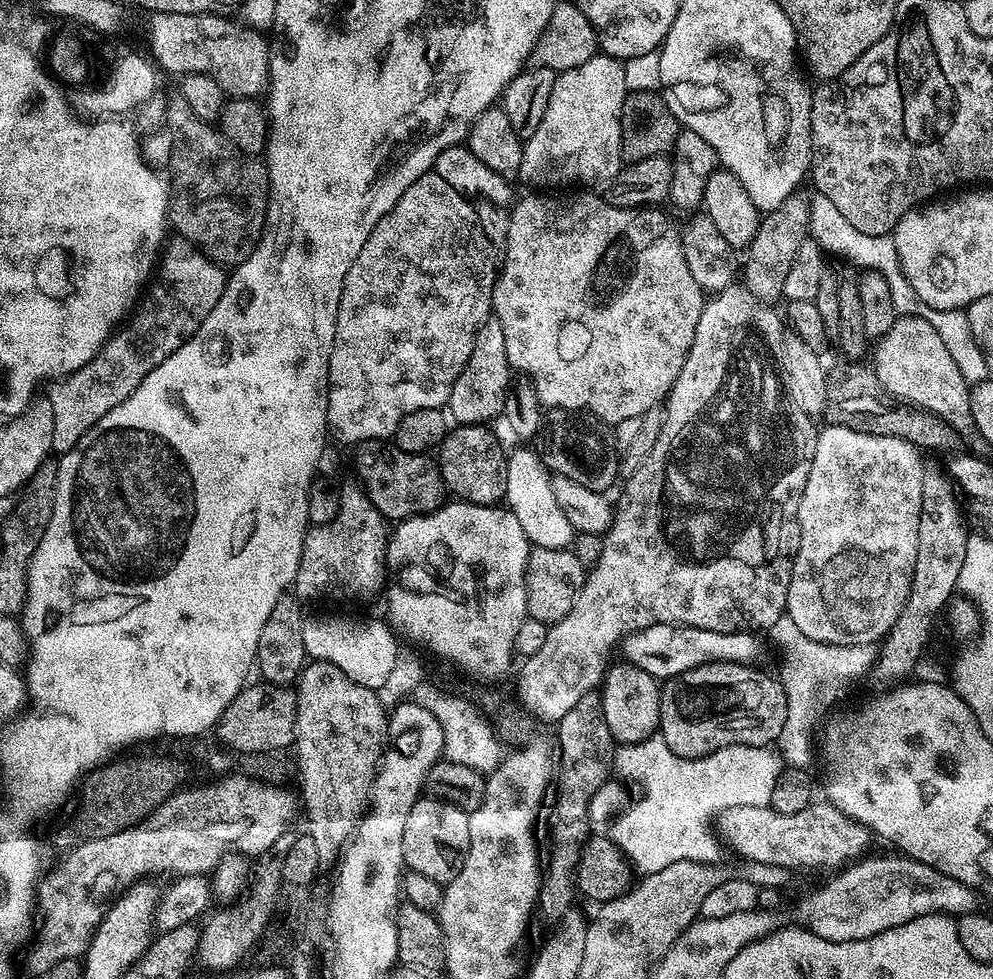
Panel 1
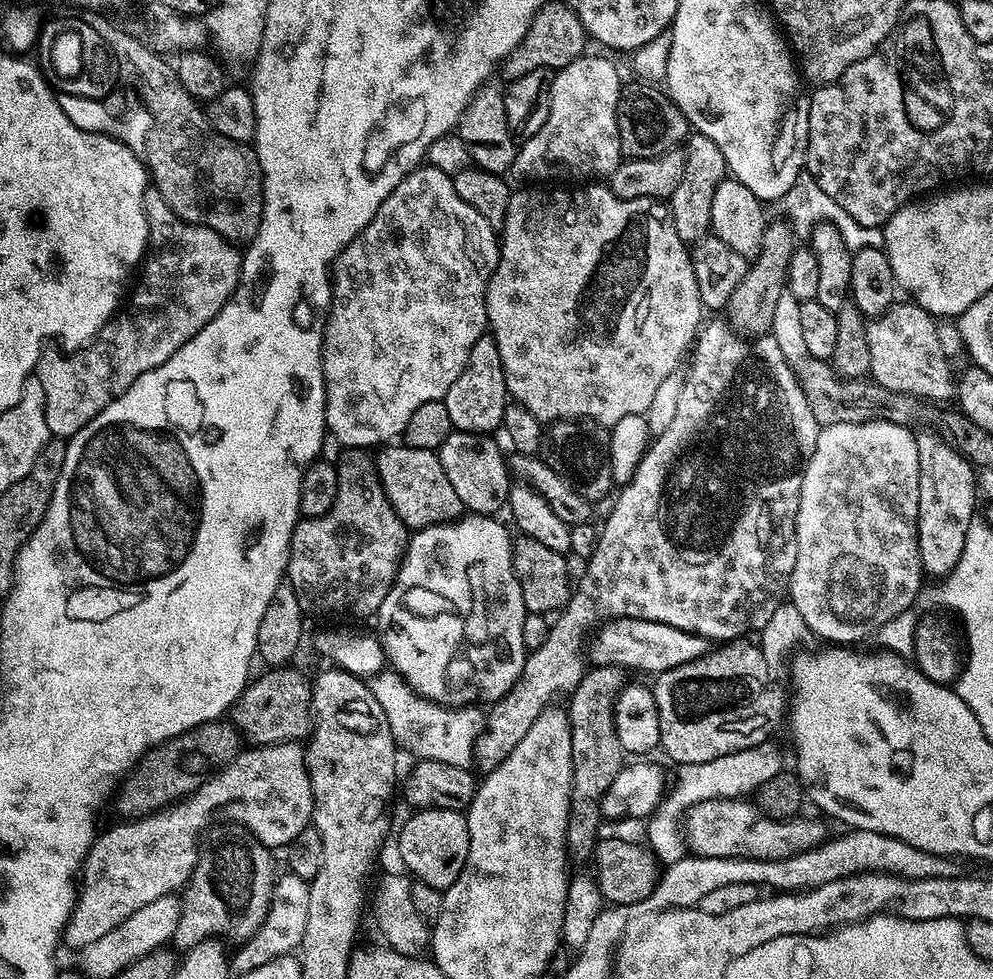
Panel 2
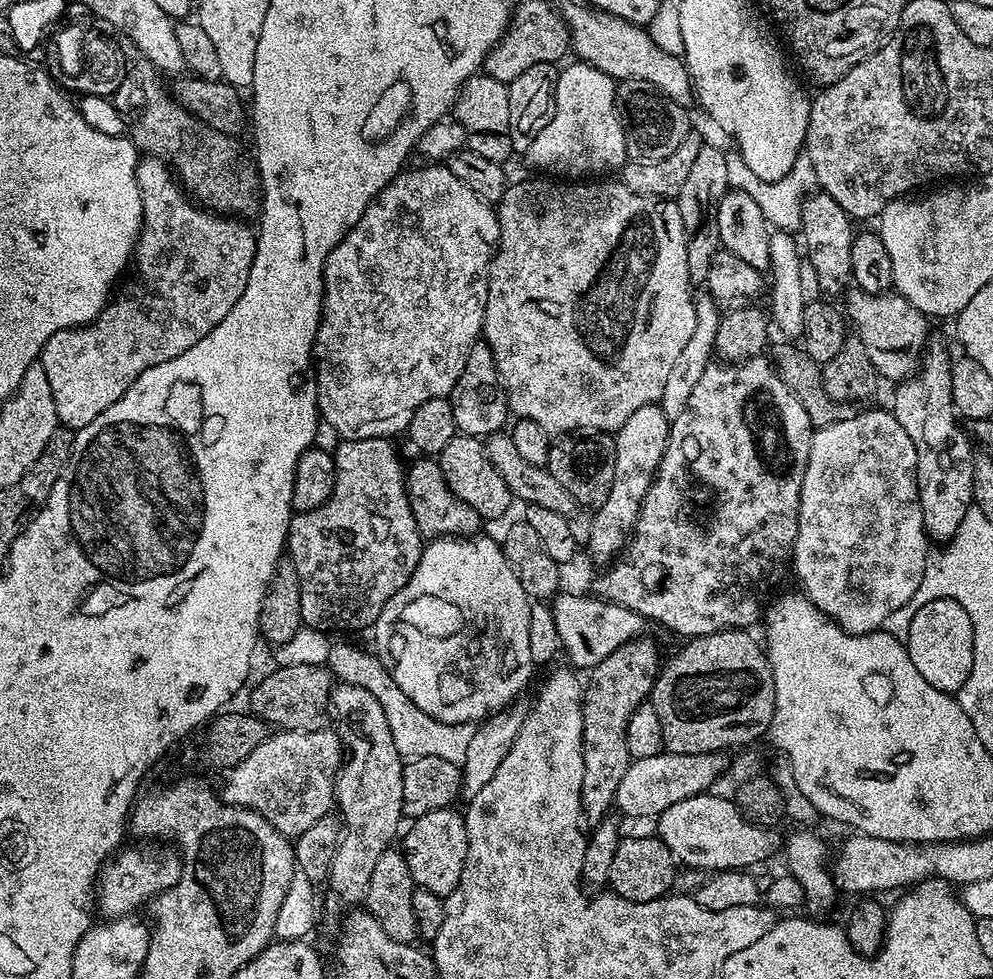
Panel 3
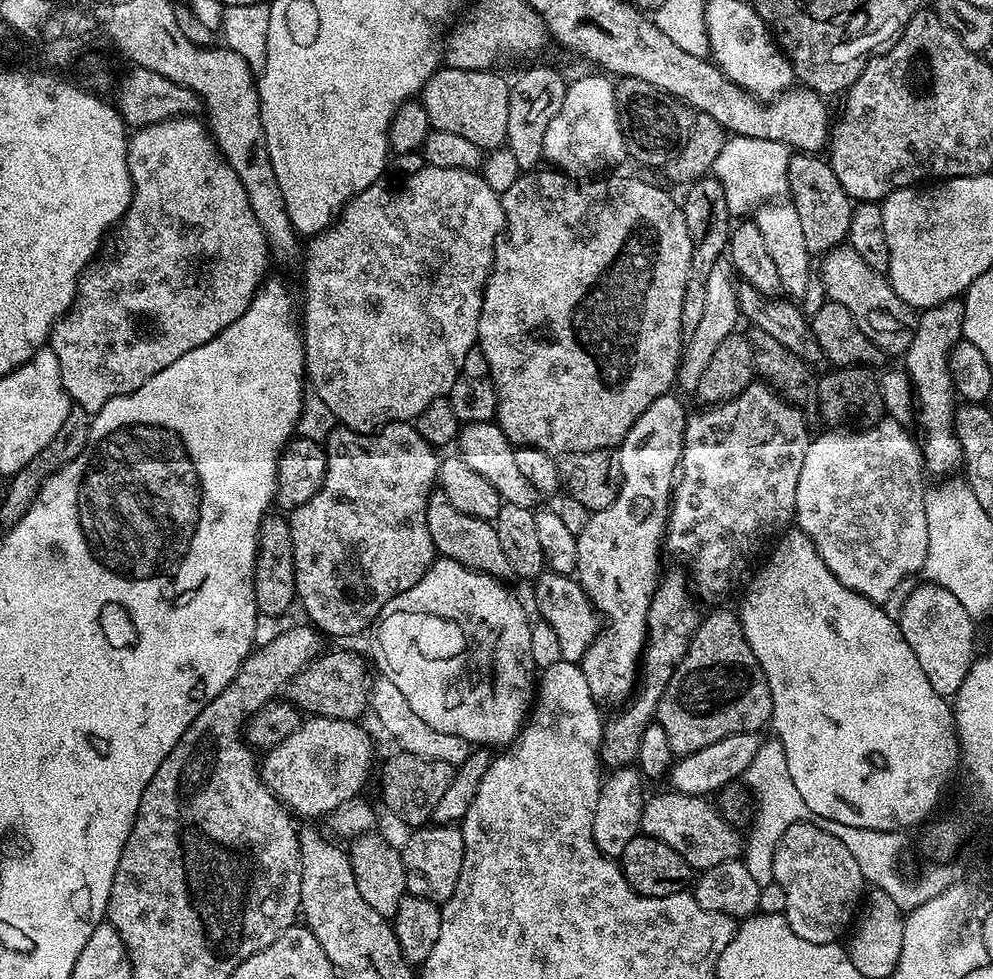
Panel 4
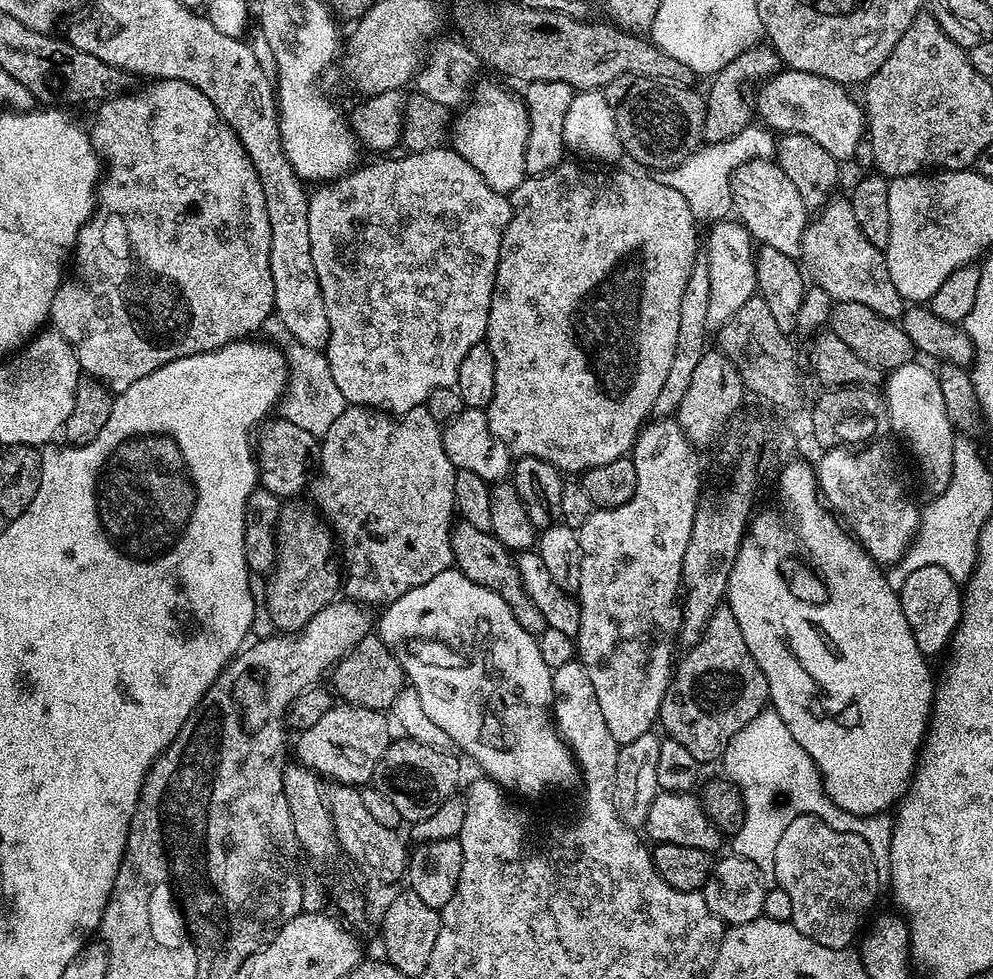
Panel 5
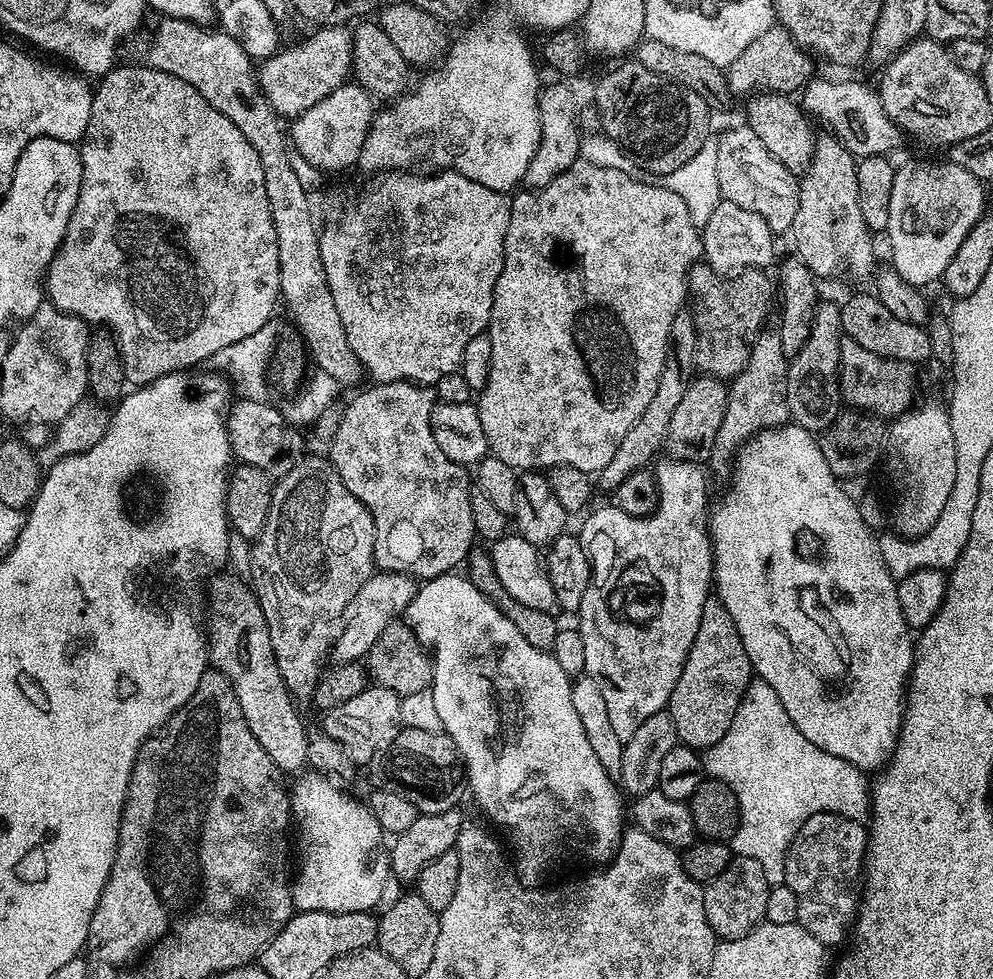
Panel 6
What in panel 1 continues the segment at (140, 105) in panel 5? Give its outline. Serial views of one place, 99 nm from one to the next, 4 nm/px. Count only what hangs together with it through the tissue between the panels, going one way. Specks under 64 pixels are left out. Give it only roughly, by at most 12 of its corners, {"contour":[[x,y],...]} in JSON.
{"contour":[[165,247],[152,312],[47,389],[53,453],[74,450],[218,306],[225,269]]}

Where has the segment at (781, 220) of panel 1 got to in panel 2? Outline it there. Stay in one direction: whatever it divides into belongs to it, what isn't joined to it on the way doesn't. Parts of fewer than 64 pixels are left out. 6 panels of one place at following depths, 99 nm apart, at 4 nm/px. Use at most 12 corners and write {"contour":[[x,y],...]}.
{"contour":[[765,223],[727,313],[746,338],[771,333],[798,247],[791,223]]}

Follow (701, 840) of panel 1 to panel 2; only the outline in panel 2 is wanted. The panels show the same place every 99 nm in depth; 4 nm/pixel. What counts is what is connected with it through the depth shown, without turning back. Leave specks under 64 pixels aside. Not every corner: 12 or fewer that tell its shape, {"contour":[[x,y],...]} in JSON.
{"contour":[[776,742],[683,765],[647,821],[657,861],[681,860],[676,821],[700,800],[747,797],[784,767]]}

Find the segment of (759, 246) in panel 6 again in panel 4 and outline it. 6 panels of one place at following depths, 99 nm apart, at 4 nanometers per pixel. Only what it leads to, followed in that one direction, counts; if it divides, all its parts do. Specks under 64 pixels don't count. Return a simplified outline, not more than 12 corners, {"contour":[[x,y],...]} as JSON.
{"contour":[[714,262],[702,322],[682,348],[676,384],[695,393],[706,362],[741,323],[734,269]]}

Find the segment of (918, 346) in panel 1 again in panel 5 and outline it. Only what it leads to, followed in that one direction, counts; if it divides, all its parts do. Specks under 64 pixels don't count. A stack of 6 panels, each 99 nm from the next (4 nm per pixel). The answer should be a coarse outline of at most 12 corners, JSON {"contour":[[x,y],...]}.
{"contour":[[851,199],[809,219],[799,263],[833,301],[899,321],[906,302]]}

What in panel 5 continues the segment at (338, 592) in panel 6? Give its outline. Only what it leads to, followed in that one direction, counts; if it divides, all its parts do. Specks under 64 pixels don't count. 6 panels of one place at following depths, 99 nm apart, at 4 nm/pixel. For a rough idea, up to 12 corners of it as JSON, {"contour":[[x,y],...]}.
{"contour":[[292,498],[276,527],[268,612],[300,631],[337,599],[331,531]]}

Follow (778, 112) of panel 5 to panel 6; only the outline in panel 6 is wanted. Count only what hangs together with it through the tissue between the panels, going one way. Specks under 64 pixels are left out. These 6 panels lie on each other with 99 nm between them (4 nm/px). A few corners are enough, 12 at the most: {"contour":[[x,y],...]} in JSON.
{"contour":[[813,78],[802,108],[857,158],[906,140],[880,93]]}

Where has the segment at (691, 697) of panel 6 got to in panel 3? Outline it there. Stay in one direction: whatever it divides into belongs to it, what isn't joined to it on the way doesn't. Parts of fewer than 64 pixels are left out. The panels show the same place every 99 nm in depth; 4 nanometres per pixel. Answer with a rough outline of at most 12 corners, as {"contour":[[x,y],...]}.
{"contour":[[689,639],[650,702],[667,751],[765,735],[774,678],[761,641]]}

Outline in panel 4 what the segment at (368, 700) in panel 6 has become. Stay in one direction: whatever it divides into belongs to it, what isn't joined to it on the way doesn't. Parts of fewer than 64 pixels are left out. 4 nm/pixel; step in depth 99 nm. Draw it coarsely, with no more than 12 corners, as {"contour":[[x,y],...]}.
{"contour":[[305,719],[262,756],[297,817],[357,799],[371,768],[360,722]]}

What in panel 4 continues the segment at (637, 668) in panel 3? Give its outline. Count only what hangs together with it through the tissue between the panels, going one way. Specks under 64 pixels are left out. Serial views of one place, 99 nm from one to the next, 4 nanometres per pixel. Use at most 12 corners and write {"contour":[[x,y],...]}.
{"contour":[[687,575],[656,585],[634,695],[604,720],[600,762],[627,768],[702,619]]}

